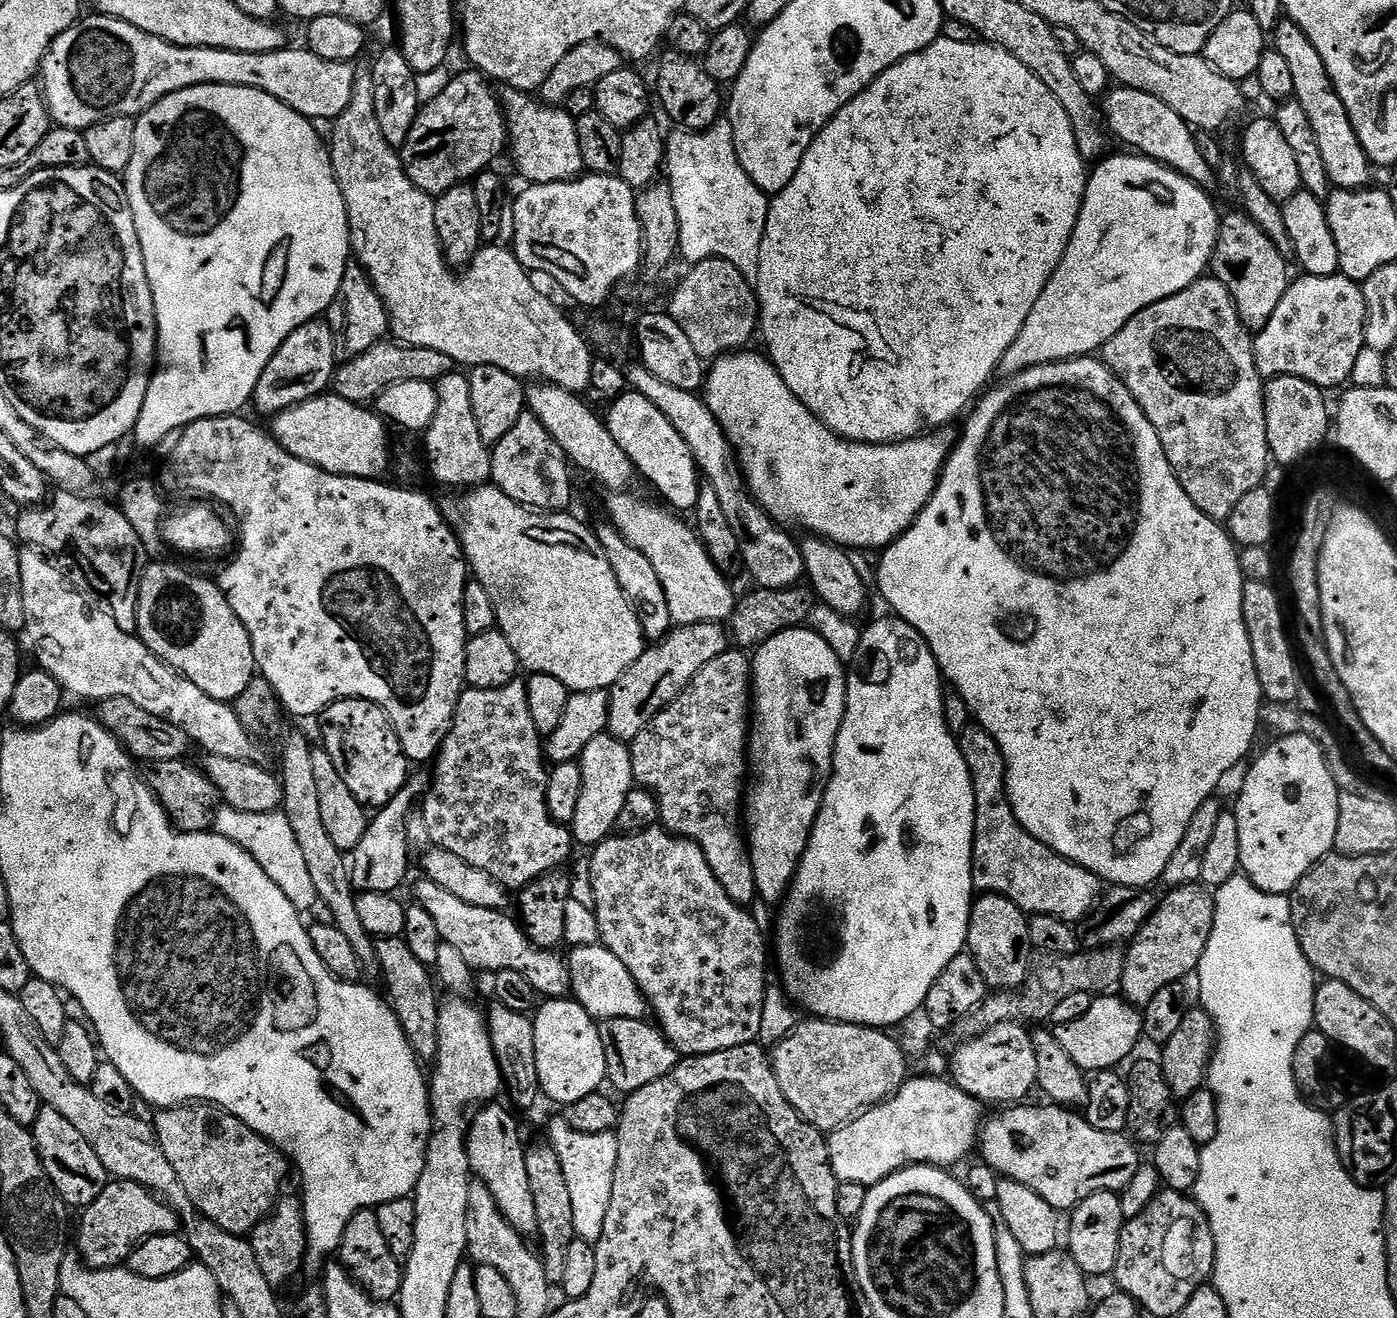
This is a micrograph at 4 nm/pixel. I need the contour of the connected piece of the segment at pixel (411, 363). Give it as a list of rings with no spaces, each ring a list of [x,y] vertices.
[[[381,342],[370,346],[366,354],[358,354],[358,358],[343,361],[332,376],[330,388],[338,398],[346,398],[346,402],[368,406],[381,390],[398,382],[435,382],[453,371],[454,361],[442,354],[442,350],[409,348],[392,342]]]

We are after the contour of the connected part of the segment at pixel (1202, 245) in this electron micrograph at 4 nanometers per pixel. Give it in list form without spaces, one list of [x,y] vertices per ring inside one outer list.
[[[1109,155],[1095,165],[1096,169],[1091,169],[1088,185],[1084,191],[1082,210],[1078,214],[1074,234],[1066,246],[1066,254],[1062,254],[1062,262],[1058,262],[1058,270],[1054,270],[1050,282],[1046,282],[1046,290],[1042,290],[1042,294],[1038,294],[1038,302],[1034,302],[1034,310],[1030,310],[1030,318],[1026,318],[1026,326],[1022,326],[1018,338],[1014,338],[1014,346],[1010,346],[1010,350],[1006,350],[1006,354],[1002,358],[999,371],[1004,372],[1005,377],[1015,376],[1016,373],[1039,364],[1053,364],[1059,360],[1074,360],[1077,356],[1090,356],[1099,353],[1104,344],[1110,342],[1110,338],[1114,338],[1114,334],[1118,334],[1118,330],[1122,330],[1122,326],[1126,326],[1126,322],[1130,318],[1134,318],[1134,314],[1146,310],[1146,306],[1150,306],[1162,298],[1170,298],[1174,294],[1186,290],[1186,286],[1201,279],[1209,271],[1222,219],[1221,213],[1216,213],[1216,204],[1208,197],[1209,193],[1205,189],[1199,188],[1194,181],[1187,180],[1174,169],[1168,168],[1148,156],[1124,155],[1128,156]]]

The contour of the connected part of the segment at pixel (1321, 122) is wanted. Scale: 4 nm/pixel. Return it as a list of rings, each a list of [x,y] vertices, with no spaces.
[[[1287,18],[1281,19],[1274,39],[1274,50],[1282,54],[1294,78],[1294,99],[1300,103],[1302,110],[1306,110],[1310,126],[1314,129],[1314,138],[1318,138],[1318,151],[1322,153],[1322,162],[1326,165],[1329,185],[1336,188],[1369,187],[1371,180],[1368,179],[1372,176],[1374,165],[1368,159],[1366,150],[1362,150],[1358,134],[1354,134],[1354,126],[1350,122],[1346,106],[1342,106],[1342,98],[1338,98],[1336,88],[1326,70],[1326,62],[1322,62],[1322,54],[1314,50],[1314,42],[1306,38],[1302,29]]]

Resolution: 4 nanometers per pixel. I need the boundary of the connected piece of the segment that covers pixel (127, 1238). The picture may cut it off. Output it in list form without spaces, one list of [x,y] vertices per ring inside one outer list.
[[[113,1179],[102,1194],[80,1216],[80,1249],[78,1255],[89,1268],[119,1268],[136,1245],[151,1236],[179,1233],[182,1221],[169,1204],[161,1202],[138,1182]]]

